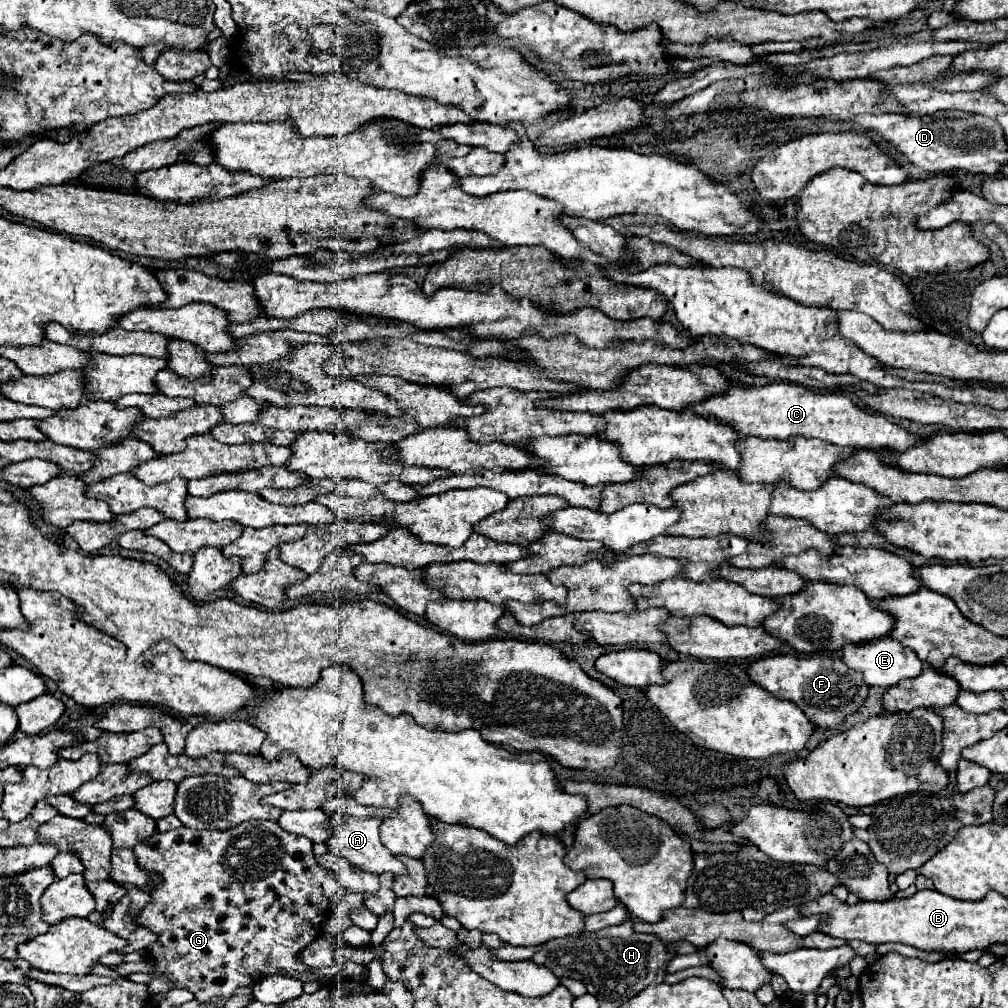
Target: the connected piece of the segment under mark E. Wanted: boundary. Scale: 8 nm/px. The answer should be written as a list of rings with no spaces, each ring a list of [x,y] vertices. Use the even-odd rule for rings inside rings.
[[[888,635],[868,641],[868,643],[862,643],[862,645],[846,645],[844,647],[844,663],[856,671],[862,671],[864,681],[870,687],[882,687],[882,689],[898,685],[902,679],[914,679],[922,671],[922,663],[916,657],[916,653],[912,649],[906,649],[904,645],[900,645],[900,641],[896,641]]]

